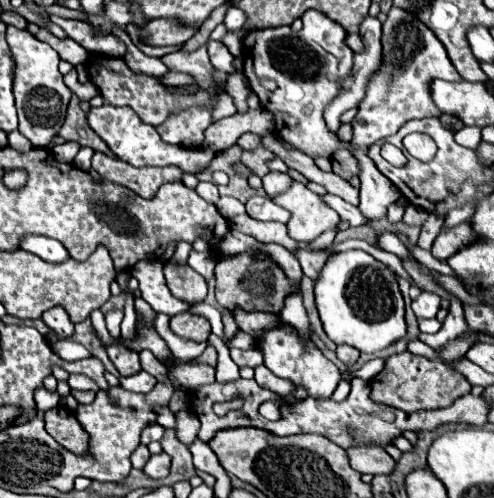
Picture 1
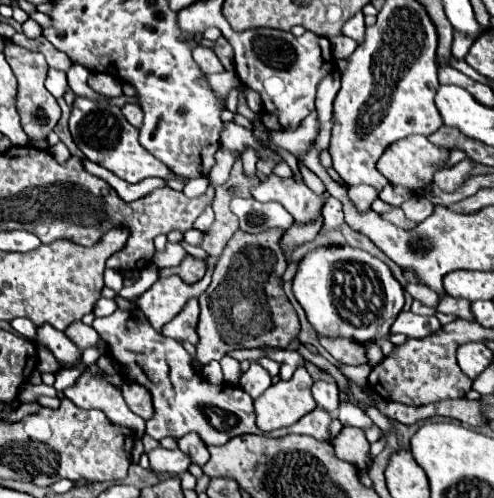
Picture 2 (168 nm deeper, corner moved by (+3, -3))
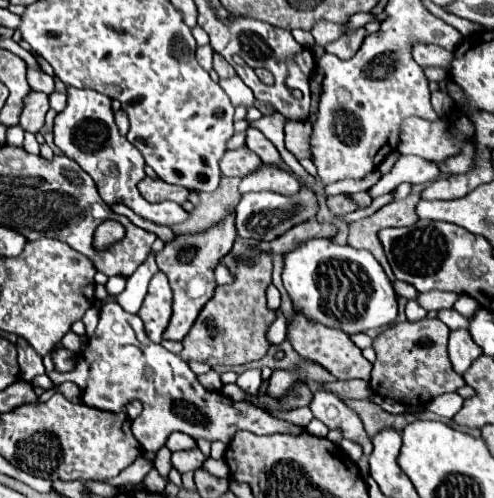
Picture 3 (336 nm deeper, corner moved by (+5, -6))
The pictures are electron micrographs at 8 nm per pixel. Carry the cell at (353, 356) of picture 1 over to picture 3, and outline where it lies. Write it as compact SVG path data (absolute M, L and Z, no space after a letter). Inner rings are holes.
M299 310L293 312L293 318L287 326L287 338L293 346L293 350L309 360L309 362L317 362L319 366L323 366L325 370L329 370L337 380L351 380L351 378L361 378L361 380L369 380L371 378L371 362L367 362L361 356L361 350L351 342L351 338L337 330L337 328L327 328L319 322L309 320L305 314L301 314Z

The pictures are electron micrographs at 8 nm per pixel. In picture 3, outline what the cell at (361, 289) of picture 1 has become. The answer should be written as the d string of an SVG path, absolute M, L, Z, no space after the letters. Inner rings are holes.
M311 238L283 254L283 284L293 300L295 310L305 312L309 320L321 322L329 328L339 328L347 334L383 328L393 324L397 318L397 296L391 290L391 280L385 276L381 264L373 258L373 254L353 246L339 246L327 238Z

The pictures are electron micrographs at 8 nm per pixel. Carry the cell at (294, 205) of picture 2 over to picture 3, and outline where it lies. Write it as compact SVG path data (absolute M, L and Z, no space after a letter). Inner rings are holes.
M263 164L255 172L241 178L239 192L247 194L247 192L271 190L271 192L277 192L277 194L297 194L299 186L301 186L299 180L291 172L287 172L279 166Z

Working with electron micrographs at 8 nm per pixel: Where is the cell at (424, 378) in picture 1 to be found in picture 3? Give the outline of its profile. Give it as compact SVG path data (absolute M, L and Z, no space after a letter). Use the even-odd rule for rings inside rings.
M421 318L415 322L393 324L391 328L377 334L373 340L373 350L377 354L377 360L373 362L371 382L369 382L373 392L379 396L399 398L399 402L407 402L407 406L425 406L435 396L445 392L455 392L457 388L465 386L463 378L457 376L451 368L447 356L447 334L449 328L437 318L435 320ZM433 374L441 374L445 378L457 376L459 380L433 380Z

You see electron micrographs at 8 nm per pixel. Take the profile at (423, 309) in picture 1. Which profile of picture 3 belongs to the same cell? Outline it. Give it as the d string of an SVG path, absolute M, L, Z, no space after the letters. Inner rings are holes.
M409 300L405 306L405 314L407 314L407 320L419 320L427 316L427 310L423 310L415 300Z

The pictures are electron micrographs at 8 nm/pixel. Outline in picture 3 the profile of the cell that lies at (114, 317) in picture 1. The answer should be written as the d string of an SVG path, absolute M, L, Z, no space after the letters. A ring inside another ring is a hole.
M113 300L101 308L95 334L77 354L75 368L69 372L53 370L47 376L55 388L65 380L75 382L81 390L81 404L97 410L121 412L125 404L139 400L143 404L143 412L133 420L131 430L147 452L157 452L171 432L183 432L195 440L221 440L225 444L229 444L239 430L249 430L253 434L303 432L303 428L277 420L247 402L231 402L219 392L205 390L185 360L171 354L161 344L151 342L143 330L141 318L127 314Z

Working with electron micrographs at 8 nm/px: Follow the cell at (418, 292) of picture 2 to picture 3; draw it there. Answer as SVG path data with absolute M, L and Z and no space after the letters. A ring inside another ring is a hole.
M393 280L391 284L393 284L393 290L395 290L397 296L403 296L403 298L407 298L407 300L415 300L415 298L417 298L415 286L411 286L411 284L407 284L407 282L401 282L401 280Z

